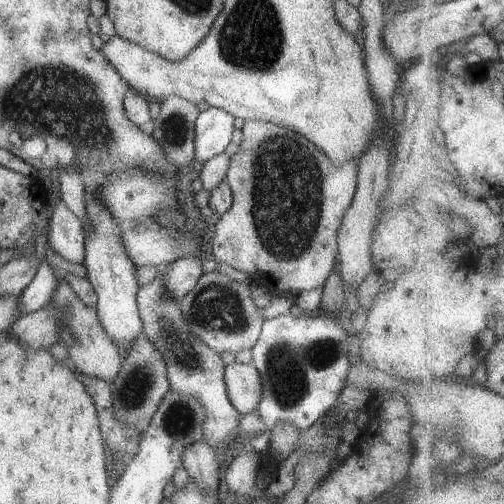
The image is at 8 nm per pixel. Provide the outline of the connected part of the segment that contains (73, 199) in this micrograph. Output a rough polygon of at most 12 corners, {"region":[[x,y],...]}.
{"region":[[78,171],[58,173],[60,200],[81,222],[85,236],[85,196]]}

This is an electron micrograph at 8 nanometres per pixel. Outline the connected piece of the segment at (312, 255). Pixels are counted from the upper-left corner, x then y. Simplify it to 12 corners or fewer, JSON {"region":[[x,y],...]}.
{"region":[[247,119],[213,258],[272,295],[322,288],[356,190]]}

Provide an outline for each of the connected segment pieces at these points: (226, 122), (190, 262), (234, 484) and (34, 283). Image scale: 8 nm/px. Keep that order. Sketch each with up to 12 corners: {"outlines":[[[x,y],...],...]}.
{"outlines":[[[218,107],[194,123],[194,159],[230,143],[234,117]],[[181,257],[165,266],[161,282],[182,298],[203,274],[199,258]],[[240,451],[225,472],[229,493],[251,490],[251,474],[258,470],[259,456]],[[43,262],[20,293],[22,316],[45,307],[59,279]]]}

